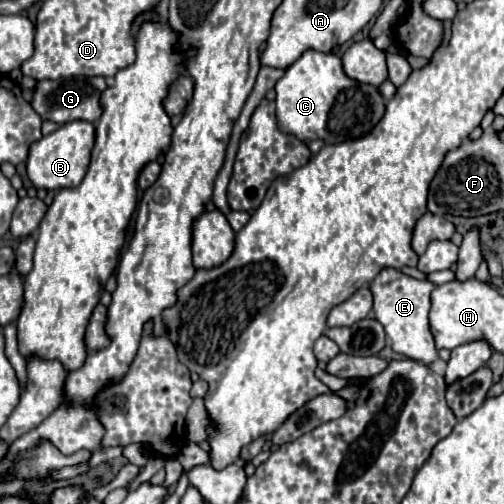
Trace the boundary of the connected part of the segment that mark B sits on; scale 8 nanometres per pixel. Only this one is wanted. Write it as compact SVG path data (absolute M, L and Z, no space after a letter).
M66 122L56 132L42 136L30 146L28 160L26 160L26 174L36 188L46 190L60 190L78 186L88 170L90 152L94 146L94 126L90 122Z

